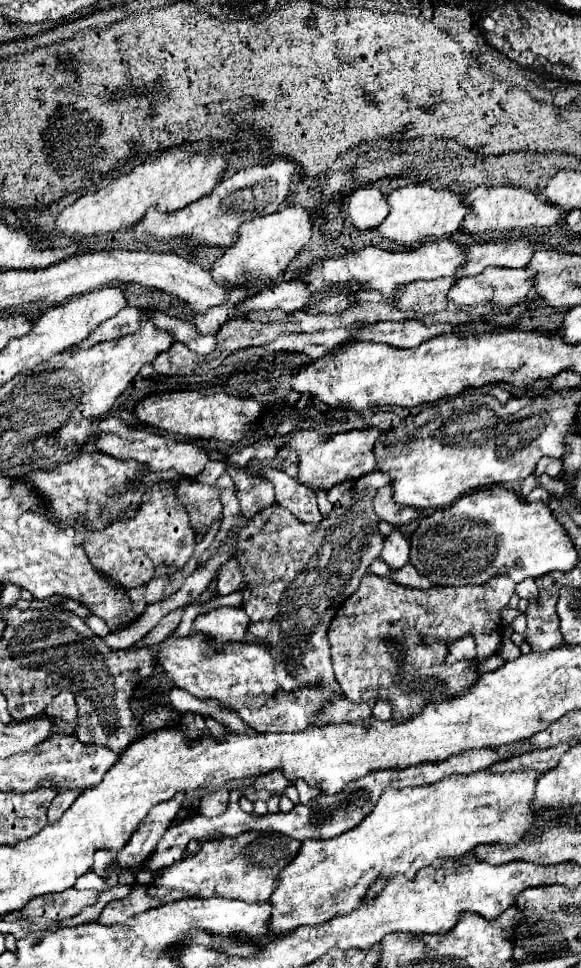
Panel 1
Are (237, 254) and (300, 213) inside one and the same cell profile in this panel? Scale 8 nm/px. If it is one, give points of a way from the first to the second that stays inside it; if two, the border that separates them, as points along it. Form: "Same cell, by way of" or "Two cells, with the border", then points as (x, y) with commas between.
Same cell, by way of (267, 233)

